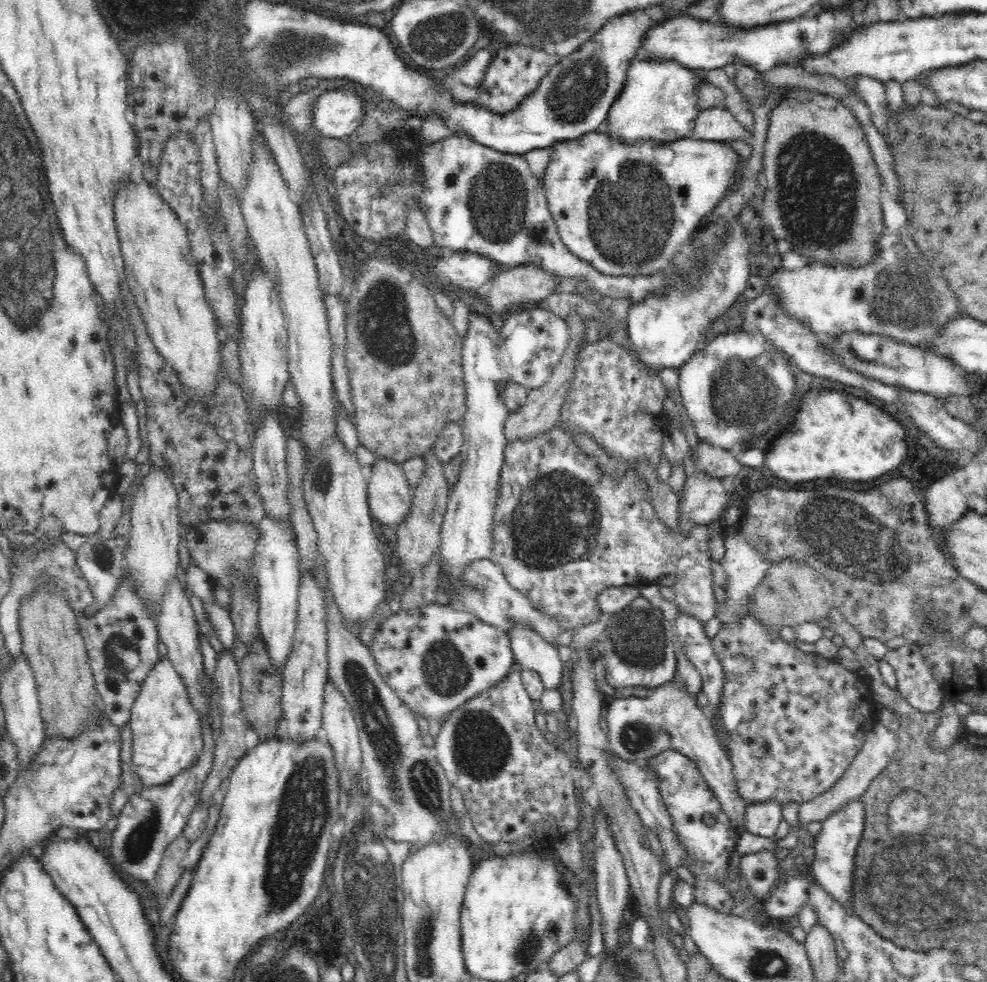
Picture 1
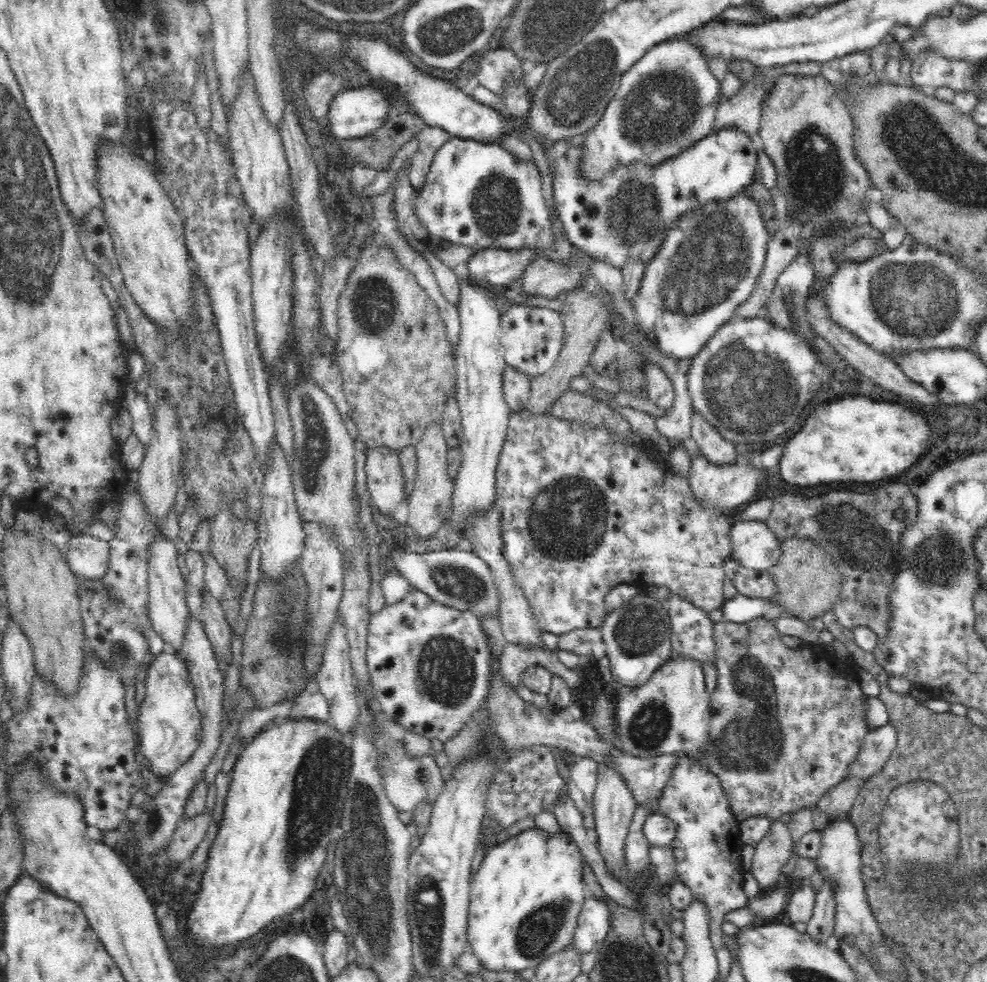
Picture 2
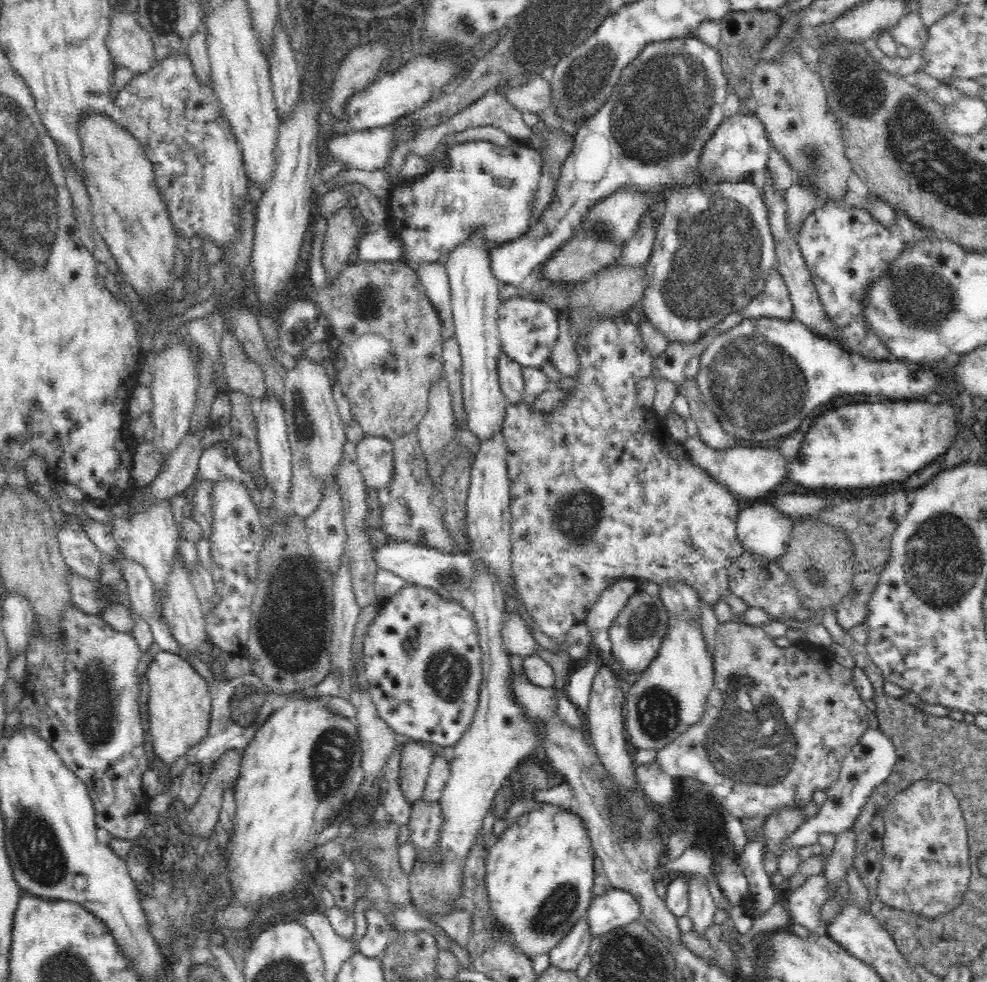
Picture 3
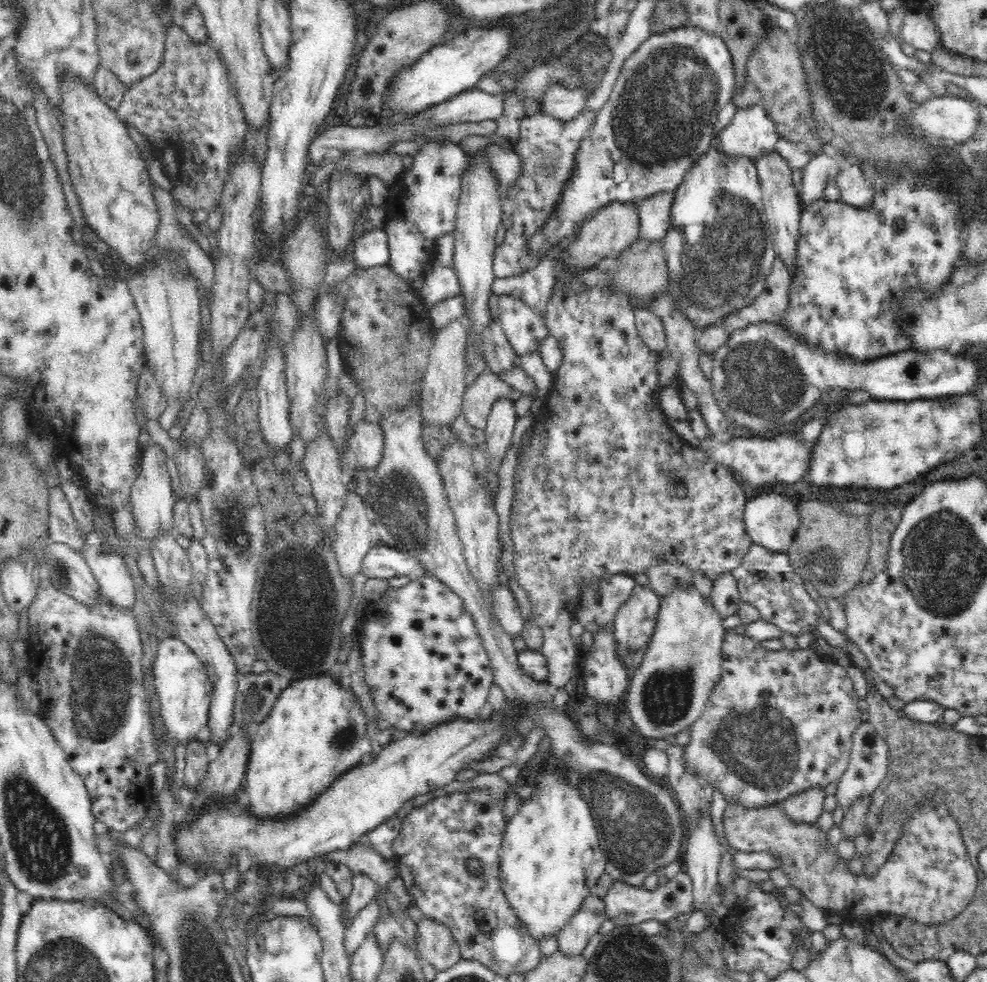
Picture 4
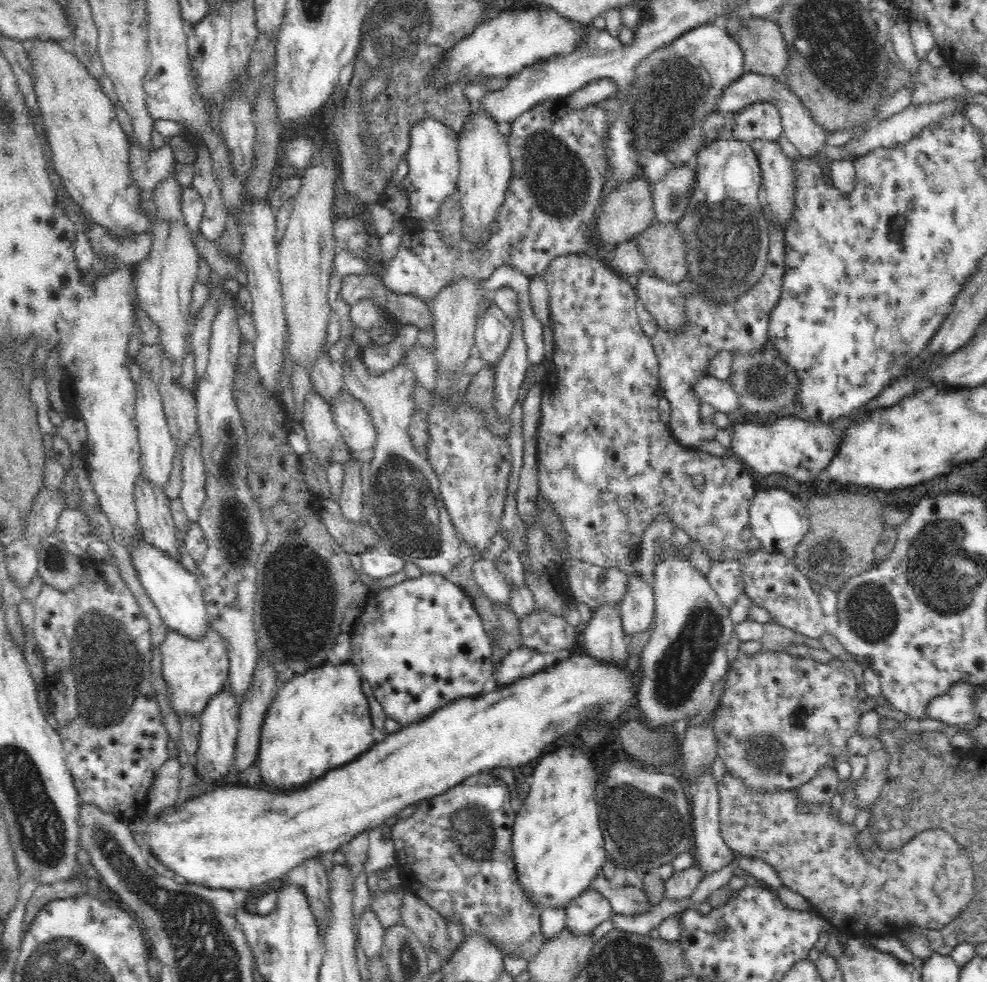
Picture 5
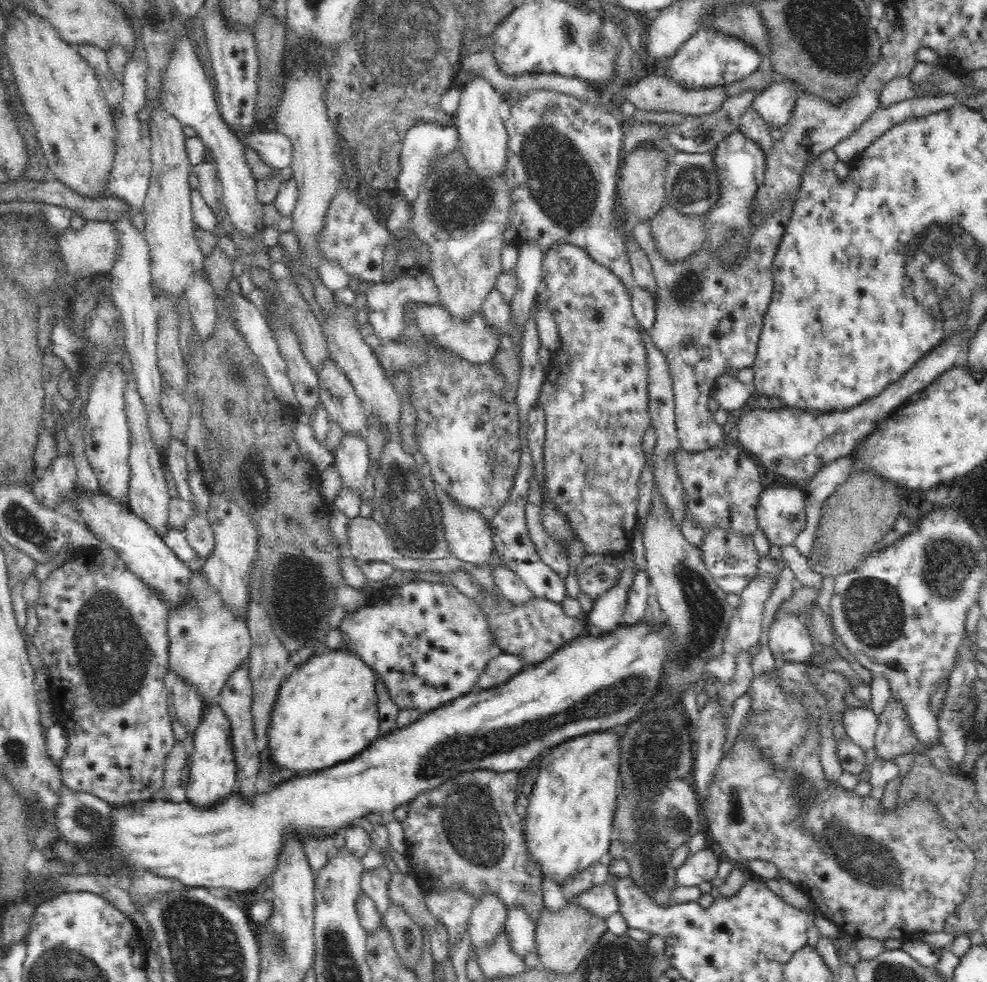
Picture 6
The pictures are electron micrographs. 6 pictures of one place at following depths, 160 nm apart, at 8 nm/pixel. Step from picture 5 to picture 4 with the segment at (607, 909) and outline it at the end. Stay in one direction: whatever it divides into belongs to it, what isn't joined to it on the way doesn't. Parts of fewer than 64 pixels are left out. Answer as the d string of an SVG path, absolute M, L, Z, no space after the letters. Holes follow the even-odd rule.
M592 891L582 904L574 910L558 931L559 949L566 954L580 954L588 940L600 930L602 922L608 918L605 899Z

